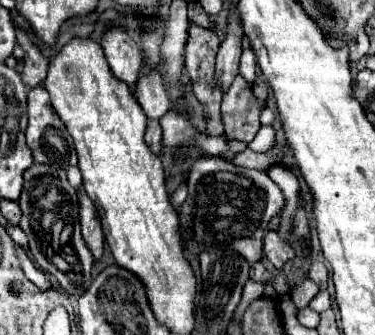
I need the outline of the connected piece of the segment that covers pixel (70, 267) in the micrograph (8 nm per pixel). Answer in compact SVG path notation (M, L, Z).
M35 162L29 170L25 170L23 180L25 180L23 192L19 198L23 218L19 226L27 234L33 264L55 276L65 294L81 296L93 280L91 276L93 254L81 236L77 192L67 182L67 174L63 168L45 166L39 162Z

